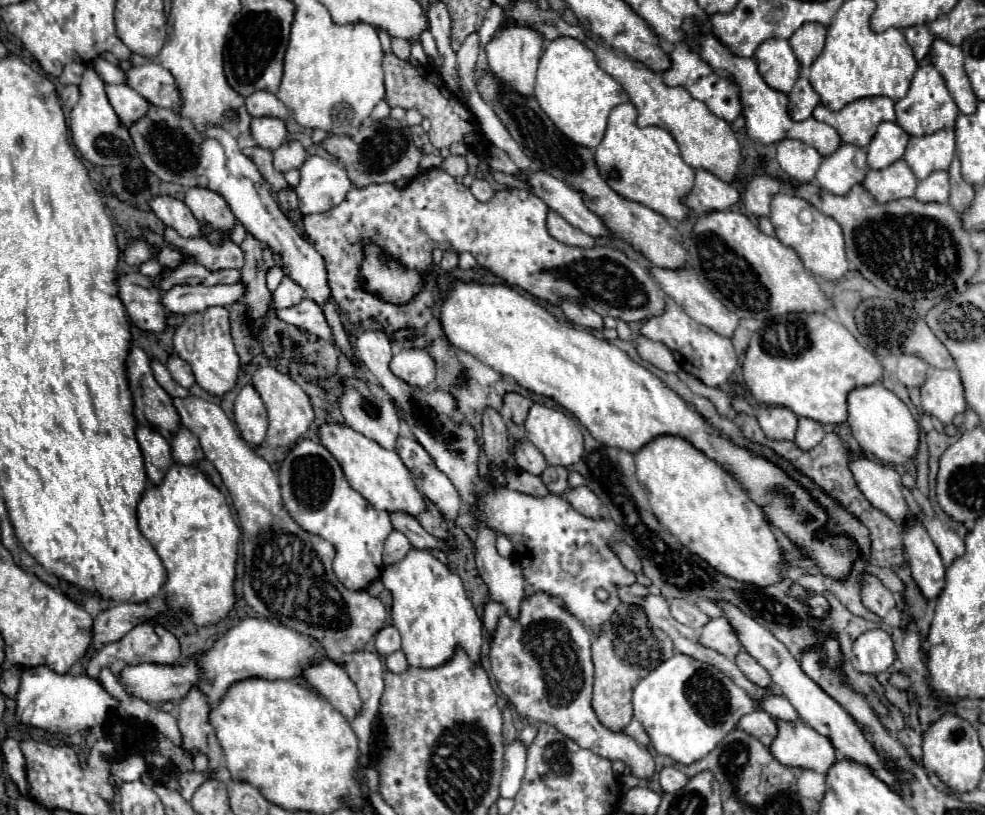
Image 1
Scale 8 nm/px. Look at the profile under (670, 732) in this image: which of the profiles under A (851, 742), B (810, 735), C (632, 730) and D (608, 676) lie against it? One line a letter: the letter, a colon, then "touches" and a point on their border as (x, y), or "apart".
A: touches (789, 703)
B: touches (786, 719)
C: touches (643, 727)
D: touches (646, 675)

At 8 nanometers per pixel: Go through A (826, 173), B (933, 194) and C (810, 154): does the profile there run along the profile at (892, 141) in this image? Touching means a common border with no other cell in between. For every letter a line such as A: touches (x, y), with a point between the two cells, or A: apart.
A: touches (866, 158)
B: apart
C: apart

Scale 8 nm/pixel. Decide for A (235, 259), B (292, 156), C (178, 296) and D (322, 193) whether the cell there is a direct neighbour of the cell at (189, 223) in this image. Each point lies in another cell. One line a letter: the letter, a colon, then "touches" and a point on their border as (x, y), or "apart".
A: touches (182, 235)
B: apart
C: apart
D: apart

